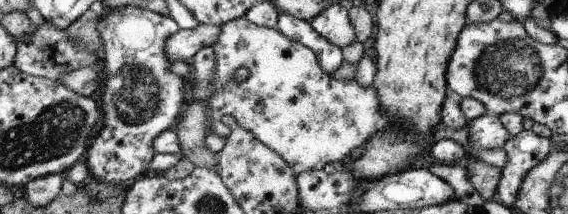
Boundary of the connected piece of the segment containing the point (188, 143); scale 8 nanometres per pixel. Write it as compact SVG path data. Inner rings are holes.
M190 99L190 108L183 113L181 121L174 126L181 154L189 157L196 167L207 167L217 170L217 154L211 153L205 147L205 139L208 137L209 113L205 103Z

